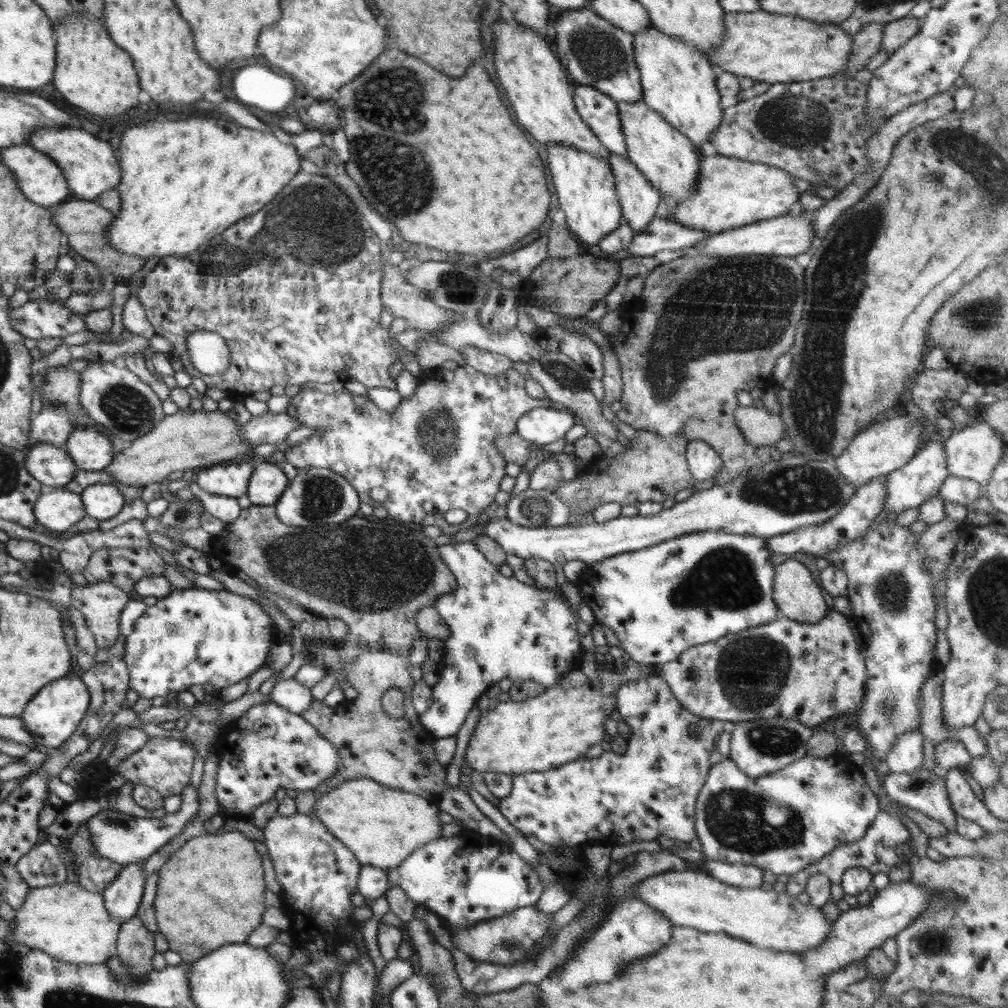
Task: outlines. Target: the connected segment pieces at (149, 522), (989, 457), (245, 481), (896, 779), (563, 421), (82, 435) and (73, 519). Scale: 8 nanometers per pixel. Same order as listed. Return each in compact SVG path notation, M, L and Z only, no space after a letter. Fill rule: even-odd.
M196 497L192 500L176 499L169 502L167 510L160 517L148 515L143 520L144 530L165 534L167 528L174 530L190 530L200 526L200 515L204 512L202 501Z
M986 421L974 422L945 434L943 442L949 475L975 480L984 488L1003 457L1004 440Z
M245 459L235 462L234 464L223 463L222 465L211 465L196 472L194 480L198 486L209 494L230 496L234 498L246 495L250 477L254 470L255 460Z
M884 769L883 787L892 800L914 808L936 819L948 830L956 832L956 814L952 808L945 777L926 769L915 773L892 773Z
M551 406L532 409L517 420L517 434L524 440L544 446L564 438L575 425L574 417L570 410L562 411Z
M92 426L76 428L66 445L65 449L77 463L78 469L104 470L116 458L110 440Z
M58 488L41 495L34 510L37 522L50 530L68 530L84 518L81 494Z

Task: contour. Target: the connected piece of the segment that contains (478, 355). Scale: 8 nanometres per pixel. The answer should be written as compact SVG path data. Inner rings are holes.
M466 346L459 354L462 361L464 361L464 365L487 375L499 375L516 364L516 362L502 354L488 352L488 350L478 350L474 346Z

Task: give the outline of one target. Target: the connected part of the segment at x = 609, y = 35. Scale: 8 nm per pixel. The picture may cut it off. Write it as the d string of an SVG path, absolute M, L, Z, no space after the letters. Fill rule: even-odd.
M590 8L562 10L556 19L555 29L554 52L574 82L596 88L617 102L643 100L632 33L624 32Z

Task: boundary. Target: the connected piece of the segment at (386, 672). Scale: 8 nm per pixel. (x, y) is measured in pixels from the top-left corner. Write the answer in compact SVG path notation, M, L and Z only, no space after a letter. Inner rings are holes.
M330 639L323 650L323 660L326 670L336 676L344 674L352 688L356 689L358 696L353 702L341 703L339 706L326 706L320 701L315 701L306 712L299 715L336 748L339 770L333 778L316 788L297 791L297 812L313 815L320 796L324 796L340 782L356 780L361 776L399 791L414 793L431 803L440 802L441 793L446 786L448 766L442 766L437 761L434 744L436 738L424 728L420 716L412 707L412 689L415 682L410 677L412 667L408 655L364 651L357 659L345 665L339 655L338 644ZM391 688L398 688L404 693L406 712L402 718L390 718L382 710L380 700Z

